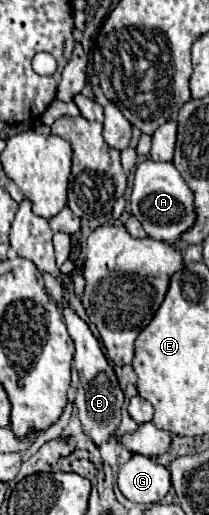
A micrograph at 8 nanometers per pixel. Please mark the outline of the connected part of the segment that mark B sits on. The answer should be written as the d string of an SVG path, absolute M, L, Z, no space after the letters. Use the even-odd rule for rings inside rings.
M64 308L64 320L66 320L66 328L70 338L76 344L76 354L74 354L74 366L80 374L80 384L78 384L78 392L76 392L76 408L78 408L78 418L82 422L84 434L88 436L88 440L96 446L106 444L108 440L114 438L118 424L120 424L120 410L122 410L122 402L124 402L124 394L118 386L118 378L114 374L114 368L108 364L106 356L100 350L98 340L92 336L88 324L70 308Z

